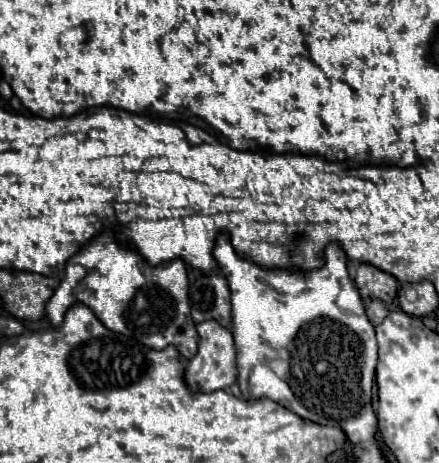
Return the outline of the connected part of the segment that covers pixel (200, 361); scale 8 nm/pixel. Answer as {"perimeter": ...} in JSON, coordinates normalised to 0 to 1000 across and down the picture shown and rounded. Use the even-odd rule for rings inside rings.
{"perimeter":[[[453,698],[449,702],[453,719],[453,758],[449,767],[421,788],[421,827],[435,844],[499,844],[499,840],[522,840],[535,819],[540,819],[540,793],[535,793],[535,741],[526,715],[503,706],[499,698]]]}

